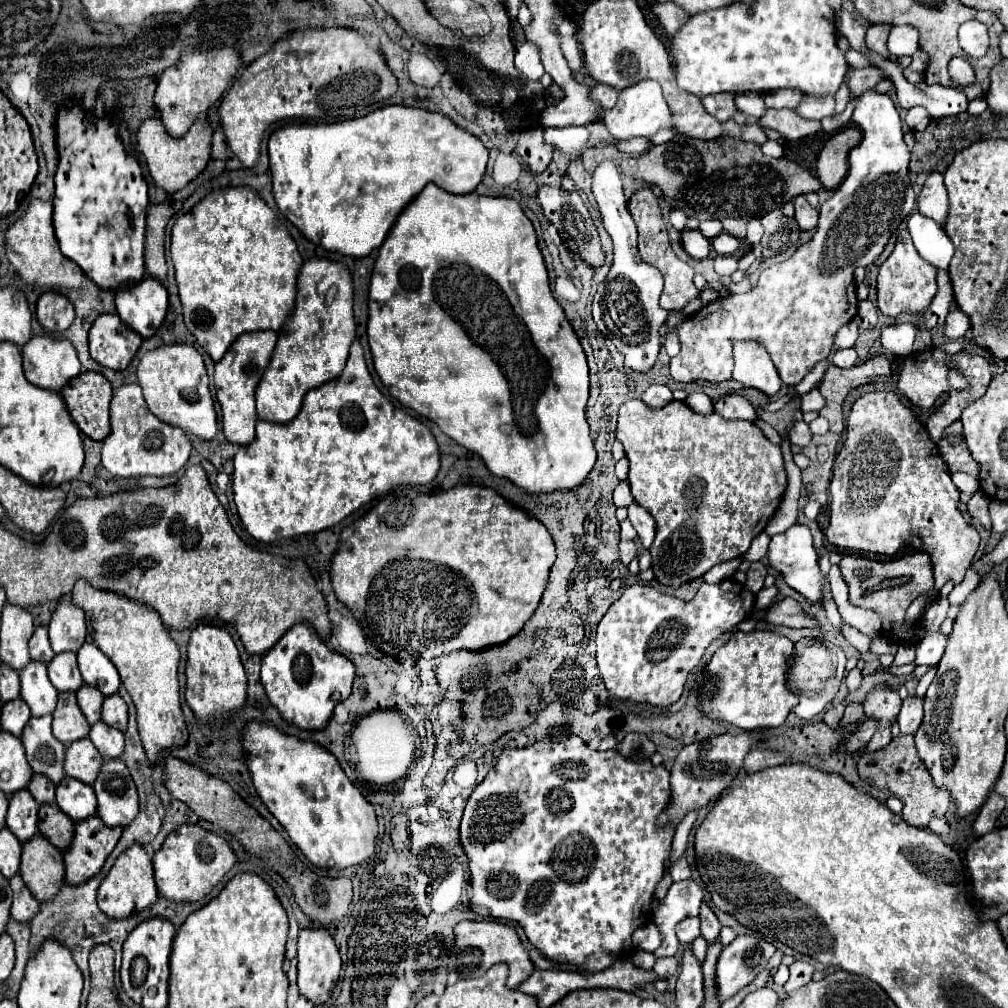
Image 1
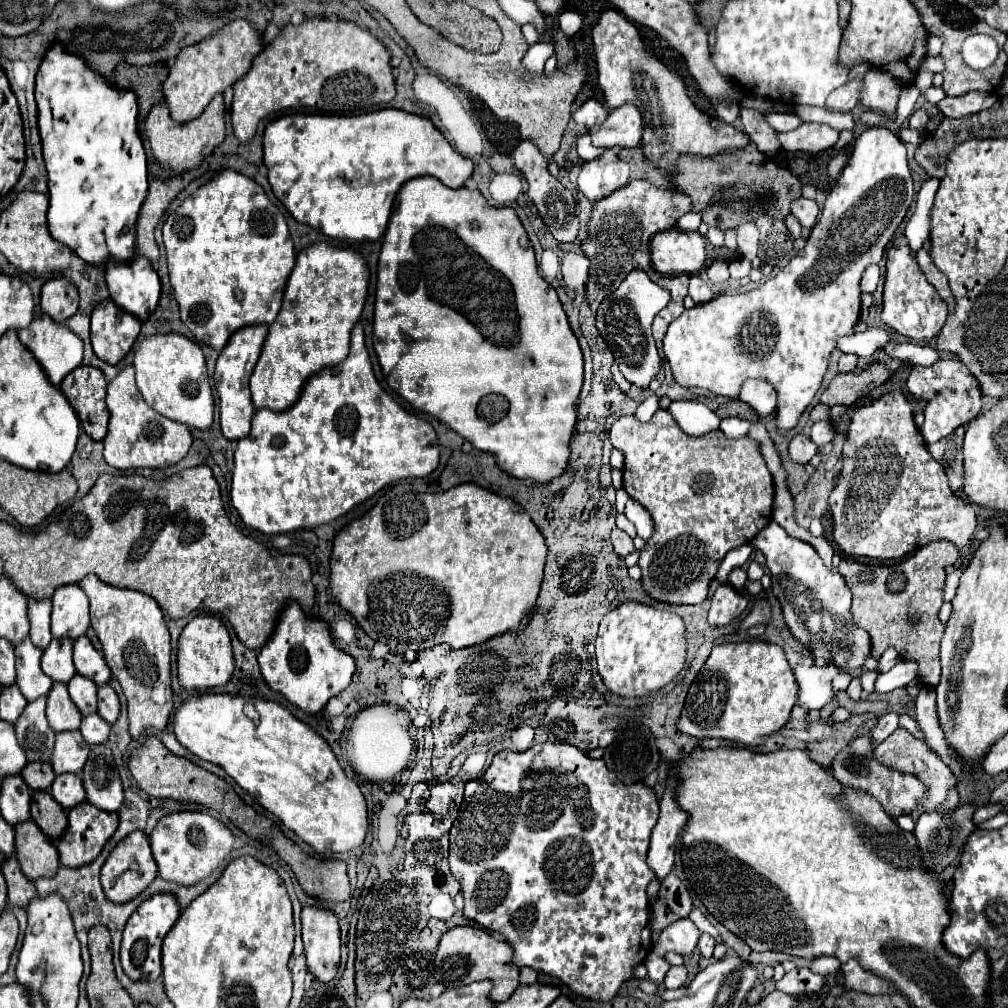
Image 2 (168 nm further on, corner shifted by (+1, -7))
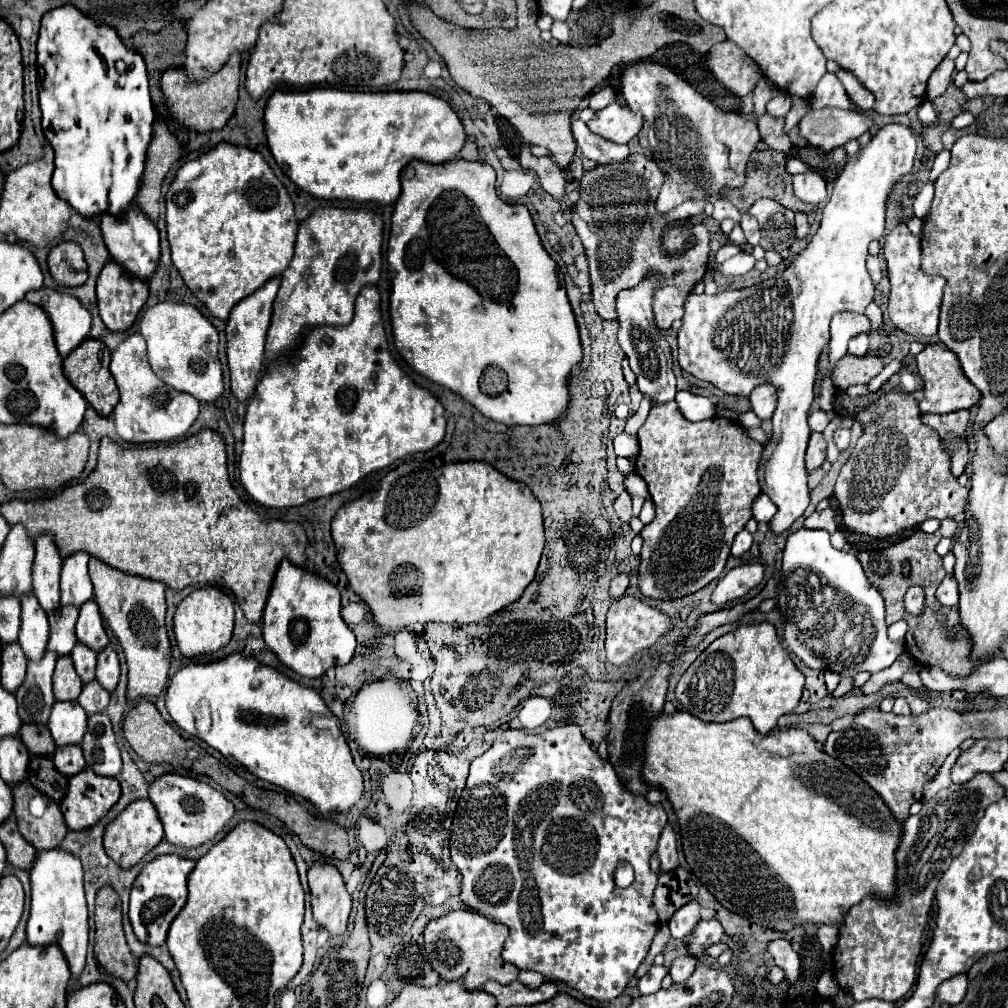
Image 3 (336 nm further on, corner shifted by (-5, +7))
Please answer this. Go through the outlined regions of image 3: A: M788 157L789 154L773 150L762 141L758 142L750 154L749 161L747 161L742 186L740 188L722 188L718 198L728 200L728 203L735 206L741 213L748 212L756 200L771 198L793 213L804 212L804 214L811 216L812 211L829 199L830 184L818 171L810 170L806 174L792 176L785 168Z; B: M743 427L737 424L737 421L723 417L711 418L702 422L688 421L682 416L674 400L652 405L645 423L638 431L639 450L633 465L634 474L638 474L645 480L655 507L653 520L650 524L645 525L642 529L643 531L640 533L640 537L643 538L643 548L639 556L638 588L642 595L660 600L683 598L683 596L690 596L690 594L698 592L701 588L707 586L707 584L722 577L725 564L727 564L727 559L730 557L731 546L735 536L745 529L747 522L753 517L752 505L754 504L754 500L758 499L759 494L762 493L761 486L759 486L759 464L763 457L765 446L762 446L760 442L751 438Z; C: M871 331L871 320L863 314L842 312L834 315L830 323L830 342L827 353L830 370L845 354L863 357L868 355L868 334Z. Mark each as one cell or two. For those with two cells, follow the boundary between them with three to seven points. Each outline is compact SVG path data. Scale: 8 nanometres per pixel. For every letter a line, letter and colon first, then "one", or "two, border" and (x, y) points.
A: two, border (792, 176), (791, 187), (793, 192), (802, 201), (809, 203), (815, 209)
B: one
C: two, border (867, 335), (864, 332), (856, 335), (847, 344), (848, 352)

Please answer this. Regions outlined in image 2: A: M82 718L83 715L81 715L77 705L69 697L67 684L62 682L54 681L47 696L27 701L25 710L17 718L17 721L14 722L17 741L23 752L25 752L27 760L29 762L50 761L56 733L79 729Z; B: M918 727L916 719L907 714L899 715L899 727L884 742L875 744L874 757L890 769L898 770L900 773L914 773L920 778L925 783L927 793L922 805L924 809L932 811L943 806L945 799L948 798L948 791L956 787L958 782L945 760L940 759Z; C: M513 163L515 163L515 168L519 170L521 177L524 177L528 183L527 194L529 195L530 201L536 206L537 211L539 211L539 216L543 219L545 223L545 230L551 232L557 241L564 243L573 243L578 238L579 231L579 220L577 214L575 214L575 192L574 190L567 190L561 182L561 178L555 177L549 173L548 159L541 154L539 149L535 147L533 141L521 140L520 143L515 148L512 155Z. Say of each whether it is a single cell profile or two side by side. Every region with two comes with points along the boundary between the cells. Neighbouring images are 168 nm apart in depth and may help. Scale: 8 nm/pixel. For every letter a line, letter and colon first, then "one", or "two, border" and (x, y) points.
A: two, border (47, 696), (45, 700), (45, 716), (48, 725), (56, 732)
B: two, border (899, 727), (902, 726), (908, 729), (930, 750), (935, 752)
C: one

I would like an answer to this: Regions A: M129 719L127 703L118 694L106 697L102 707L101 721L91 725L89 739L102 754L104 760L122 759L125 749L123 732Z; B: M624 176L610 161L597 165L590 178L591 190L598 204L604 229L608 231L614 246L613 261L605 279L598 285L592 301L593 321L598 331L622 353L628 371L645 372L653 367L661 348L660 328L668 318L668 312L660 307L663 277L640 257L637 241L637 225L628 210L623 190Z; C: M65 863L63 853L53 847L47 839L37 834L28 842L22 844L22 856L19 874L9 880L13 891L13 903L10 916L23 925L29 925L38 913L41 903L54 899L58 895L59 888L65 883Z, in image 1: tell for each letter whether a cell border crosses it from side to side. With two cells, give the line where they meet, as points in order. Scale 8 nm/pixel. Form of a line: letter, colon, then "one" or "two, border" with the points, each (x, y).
A: two, border (101, 720), (112, 726), (122, 732)
B: one
C: two, border (19, 874), (30, 894), (40, 904)

